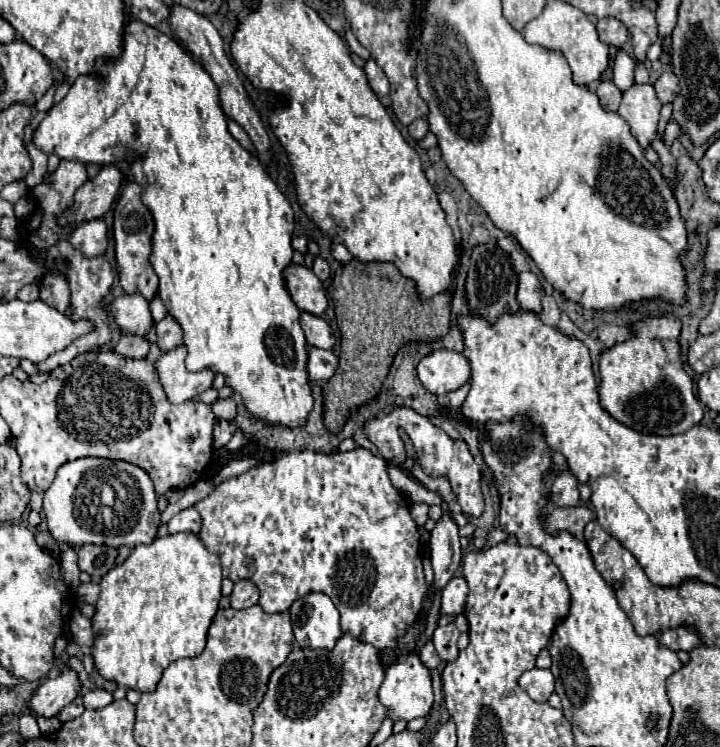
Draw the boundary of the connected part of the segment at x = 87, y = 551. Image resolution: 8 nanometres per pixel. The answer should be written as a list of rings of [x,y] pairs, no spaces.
[[[87,544],[87,546],[81,546],[77,554],[79,554],[79,560],[77,560],[79,570],[87,572],[97,584],[115,566],[115,558],[119,556],[119,550],[103,544]]]

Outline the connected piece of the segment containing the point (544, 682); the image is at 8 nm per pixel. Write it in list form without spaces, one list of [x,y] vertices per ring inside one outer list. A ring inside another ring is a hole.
[[[533,668],[525,672],[519,678],[519,686],[535,700],[535,702],[547,702],[549,696],[555,692],[555,678],[551,670],[541,670]]]

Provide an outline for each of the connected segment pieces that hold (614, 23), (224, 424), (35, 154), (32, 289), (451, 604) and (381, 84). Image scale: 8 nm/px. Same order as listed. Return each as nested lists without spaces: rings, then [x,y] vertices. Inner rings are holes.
[[[617,18],[599,20],[597,22],[597,34],[599,34],[601,42],[605,42],[609,46],[617,46],[617,48],[621,48],[627,40],[627,28]]]
[[[219,420],[215,422],[213,436],[214,436],[214,448],[220,448],[225,446],[231,439],[233,433],[233,425],[225,420]]]
[[[29,144],[27,150],[29,150],[29,156],[31,156],[33,168],[31,168],[31,172],[25,176],[25,182],[27,182],[29,188],[33,188],[33,186],[37,186],[37,184],[43,180],[43,176],[45,176],[45,172],[47,172],[47,156],[45,156],[41,150],[37,150],[33,144]]]
[[[27,284],[17,292],[17,298],[23,302],[35,302],[39,300],[39,286],[37,284]]]
[[[461,576],[451,578],[449,584],[441,592],[441,614],[447,614],[447,616],[461,614],[463,606],[465,606],[465,598],[467,598],[465,578],[461,578]]]
[[[367,60],[365,64],[365,74],[367,74],[367,80],[369,80],[369,86],[373,88],[373,92],[377,96],[385,96],[389,92],[389,80],[385,76],[385,72],[375,64],[375,60]]]

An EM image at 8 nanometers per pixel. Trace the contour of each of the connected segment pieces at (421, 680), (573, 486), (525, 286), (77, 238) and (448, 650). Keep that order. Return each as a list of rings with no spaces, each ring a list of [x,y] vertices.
[[[407,654],[397,658],[397,662],[393,666],[387,668],[385,672],[385,680],[379,688],[379,702],[385,706],[387,710],[387,718],[393,722],[399,720],[415,720],[421,716],[427,716],[431,706],[433,706],[433,688],[431,688],[431,674],[429,670],[421,664],[417,654]]]
[[[563,470],[559,476],[553,478],[553,484],[549,488],[549,502],[555,506],[577,506],[579,504],[579,490],[577,490],[577,478]]]
[[[521,272],[519,274],[519,292],[517,292],[517,302],[523,310],[533,310],[541,312],[541,294],[543,286],[539,278],[533,272]]]
[[[95,218],[91,222],[83,222],[73,236],[71,242],[75,248],[79,248],[85,256],[93,258],[107,250],[107,224],[103,218]]]
[[[451,622],[447,626],[437,626],[435,634],[433,634],[433,644],[435,644],[435,650],[441,658],[441,662],[455,662],[457,654],[459,654],[459,648],[457,648],[457,640],[459,640],[459,630],[457,626]]]

